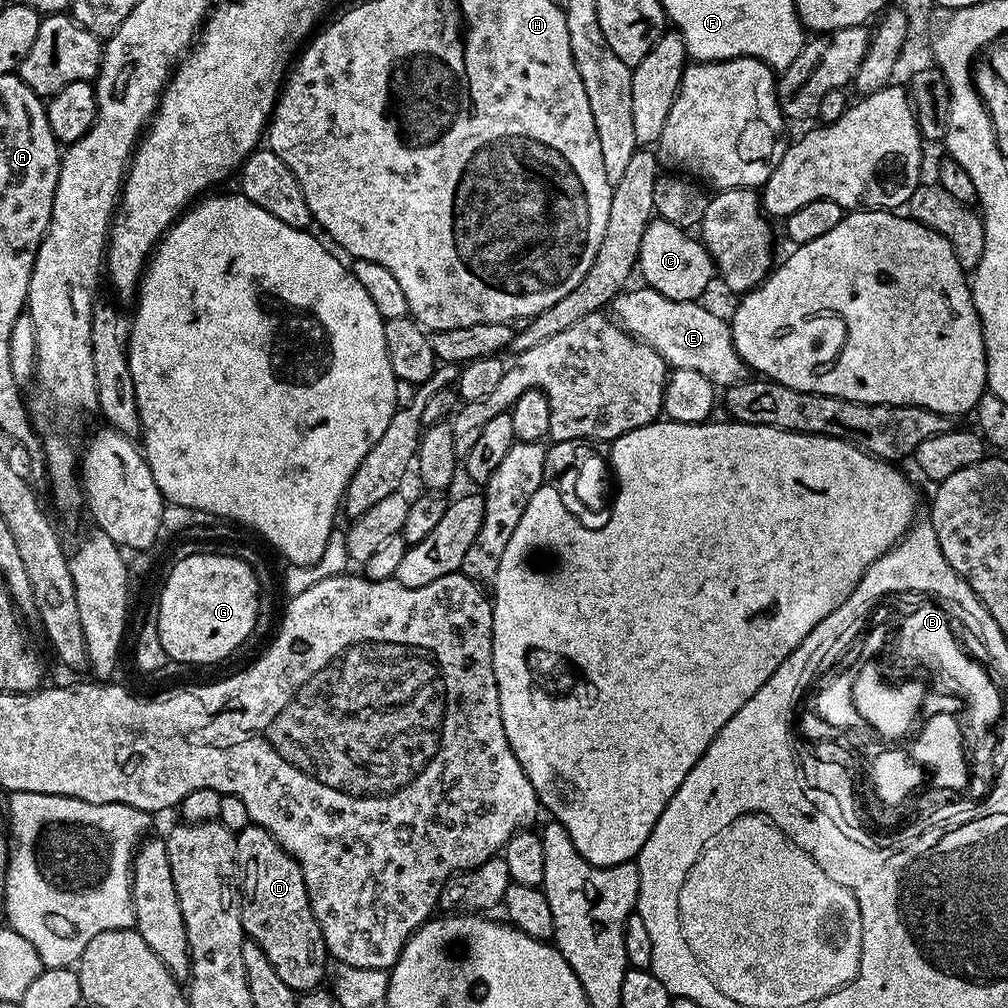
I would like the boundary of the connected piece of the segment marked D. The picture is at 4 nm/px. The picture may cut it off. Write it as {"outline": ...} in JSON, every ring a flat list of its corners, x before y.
{"outline":[[251,822,236,836,236,851,242,854,240,909,245,937,262,946,266,958,270,958,274,965,278,978,282,978,282,982,286,982,286,986,290,986,297,994,307,994,319,989,323,980,325,983,330,957,328,947,324,945,322,930,314,918,314,910,298,862,266,829]]}

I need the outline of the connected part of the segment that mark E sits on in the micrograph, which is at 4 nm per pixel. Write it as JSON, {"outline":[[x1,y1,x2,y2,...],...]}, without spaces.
{"outline":[[639,287,632,292,632,328,630,327,630,330,636,339,649,344,672,368,698,370,698,374,702,374,716,385,717,389,731,389,745,379,746,365,743,358,736,353,736,347,732,341,732,329,725,317,723,320,722,317,715,316,710,309,703,308,703,303,695,300,671,300,658,294,652,288]]}

